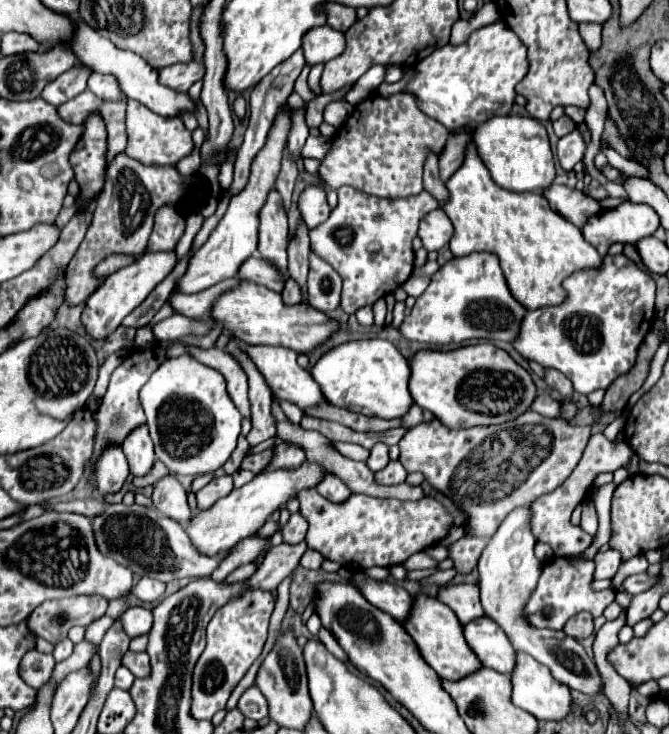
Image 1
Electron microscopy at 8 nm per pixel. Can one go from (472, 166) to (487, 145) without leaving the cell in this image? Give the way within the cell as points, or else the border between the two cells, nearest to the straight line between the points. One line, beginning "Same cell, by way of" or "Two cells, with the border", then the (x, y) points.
Two cells, with the border (472, 140), (477, 148), (478, 156), (480, 156), (492, 177), (493, 183), (510, 192), (542, 193)

